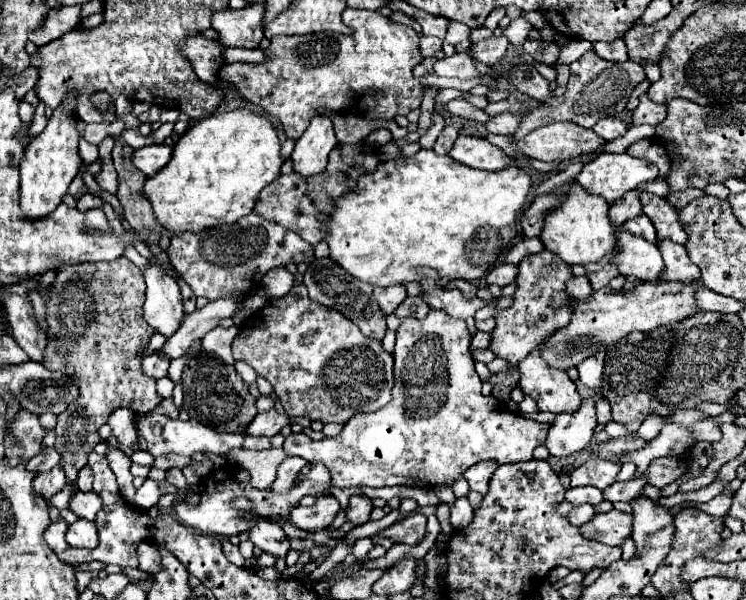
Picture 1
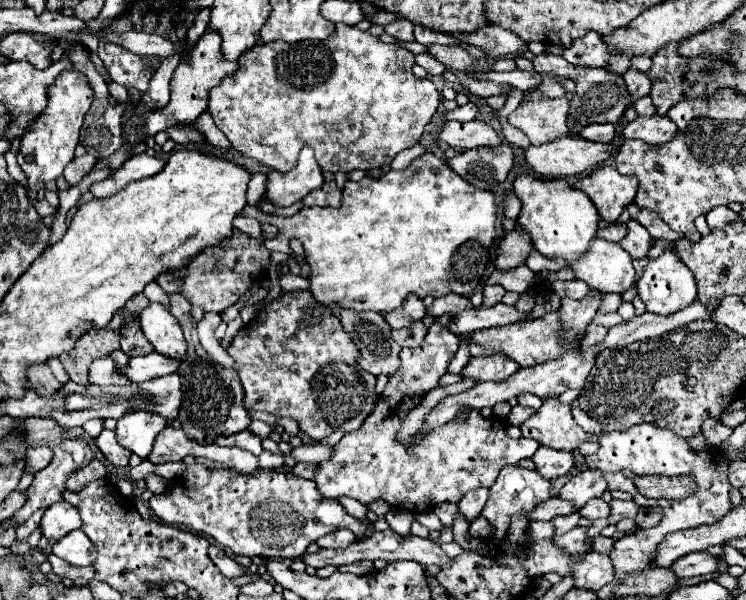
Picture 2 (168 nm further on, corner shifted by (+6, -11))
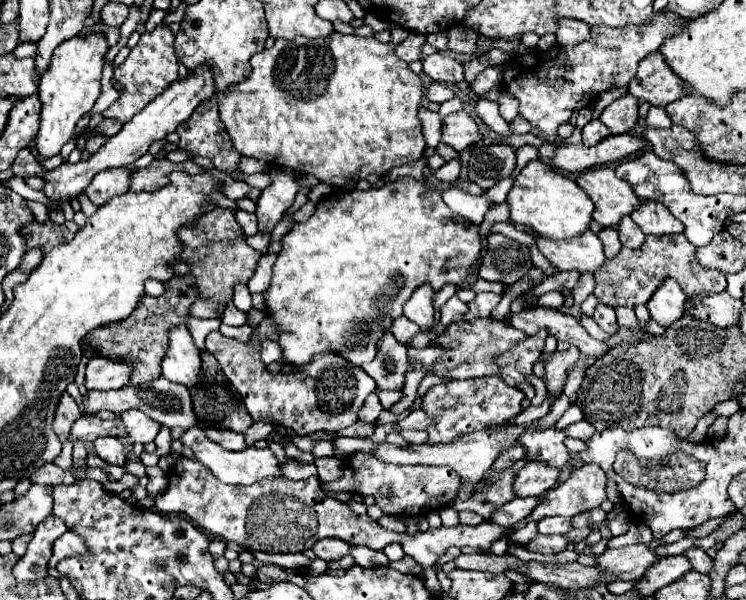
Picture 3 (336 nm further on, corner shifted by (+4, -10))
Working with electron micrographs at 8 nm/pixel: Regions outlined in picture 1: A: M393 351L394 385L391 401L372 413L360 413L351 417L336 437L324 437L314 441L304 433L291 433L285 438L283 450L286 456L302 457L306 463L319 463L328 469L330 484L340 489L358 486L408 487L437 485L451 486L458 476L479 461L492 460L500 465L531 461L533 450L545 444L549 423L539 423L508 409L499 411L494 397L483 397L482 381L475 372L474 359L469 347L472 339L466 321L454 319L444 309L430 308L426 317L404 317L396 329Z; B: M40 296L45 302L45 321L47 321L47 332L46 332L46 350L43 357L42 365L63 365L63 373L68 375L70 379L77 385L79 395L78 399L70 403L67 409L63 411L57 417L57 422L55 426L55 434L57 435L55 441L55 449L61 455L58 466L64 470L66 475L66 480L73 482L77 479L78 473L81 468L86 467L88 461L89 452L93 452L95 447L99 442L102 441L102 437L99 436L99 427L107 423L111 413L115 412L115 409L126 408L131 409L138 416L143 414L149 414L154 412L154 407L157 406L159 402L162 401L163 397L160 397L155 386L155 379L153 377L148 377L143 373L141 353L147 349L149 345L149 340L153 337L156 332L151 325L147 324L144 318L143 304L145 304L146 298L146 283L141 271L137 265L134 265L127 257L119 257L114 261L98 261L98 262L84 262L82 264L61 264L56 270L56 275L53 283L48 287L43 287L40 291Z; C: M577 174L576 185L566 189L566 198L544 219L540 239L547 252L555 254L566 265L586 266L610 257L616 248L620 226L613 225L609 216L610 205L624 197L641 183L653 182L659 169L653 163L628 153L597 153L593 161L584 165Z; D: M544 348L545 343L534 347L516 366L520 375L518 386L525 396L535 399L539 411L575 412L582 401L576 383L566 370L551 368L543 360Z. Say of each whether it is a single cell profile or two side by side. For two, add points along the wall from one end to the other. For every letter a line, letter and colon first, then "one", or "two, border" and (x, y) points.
A: one
B: one
C: two, border (576, 184), (587, 192), (600, 196), (609, 205)
D: one

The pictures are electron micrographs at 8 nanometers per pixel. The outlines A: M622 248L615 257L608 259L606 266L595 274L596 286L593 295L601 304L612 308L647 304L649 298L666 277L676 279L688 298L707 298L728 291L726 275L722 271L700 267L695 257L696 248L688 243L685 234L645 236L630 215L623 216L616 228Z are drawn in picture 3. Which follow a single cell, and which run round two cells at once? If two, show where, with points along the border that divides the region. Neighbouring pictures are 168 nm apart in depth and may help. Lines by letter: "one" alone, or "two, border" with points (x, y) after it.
A: two, border (646, 236), (642, 245), (637, 248), (622, 247)

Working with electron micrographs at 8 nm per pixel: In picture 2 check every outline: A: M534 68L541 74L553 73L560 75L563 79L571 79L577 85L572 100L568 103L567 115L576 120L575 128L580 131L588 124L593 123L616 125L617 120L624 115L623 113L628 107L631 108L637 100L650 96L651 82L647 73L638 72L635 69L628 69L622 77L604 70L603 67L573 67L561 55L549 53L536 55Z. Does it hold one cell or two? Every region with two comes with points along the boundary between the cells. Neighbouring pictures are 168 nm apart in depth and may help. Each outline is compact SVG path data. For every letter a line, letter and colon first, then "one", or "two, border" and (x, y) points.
A: two, border (622, 77), (630, 98), (628, 106)

